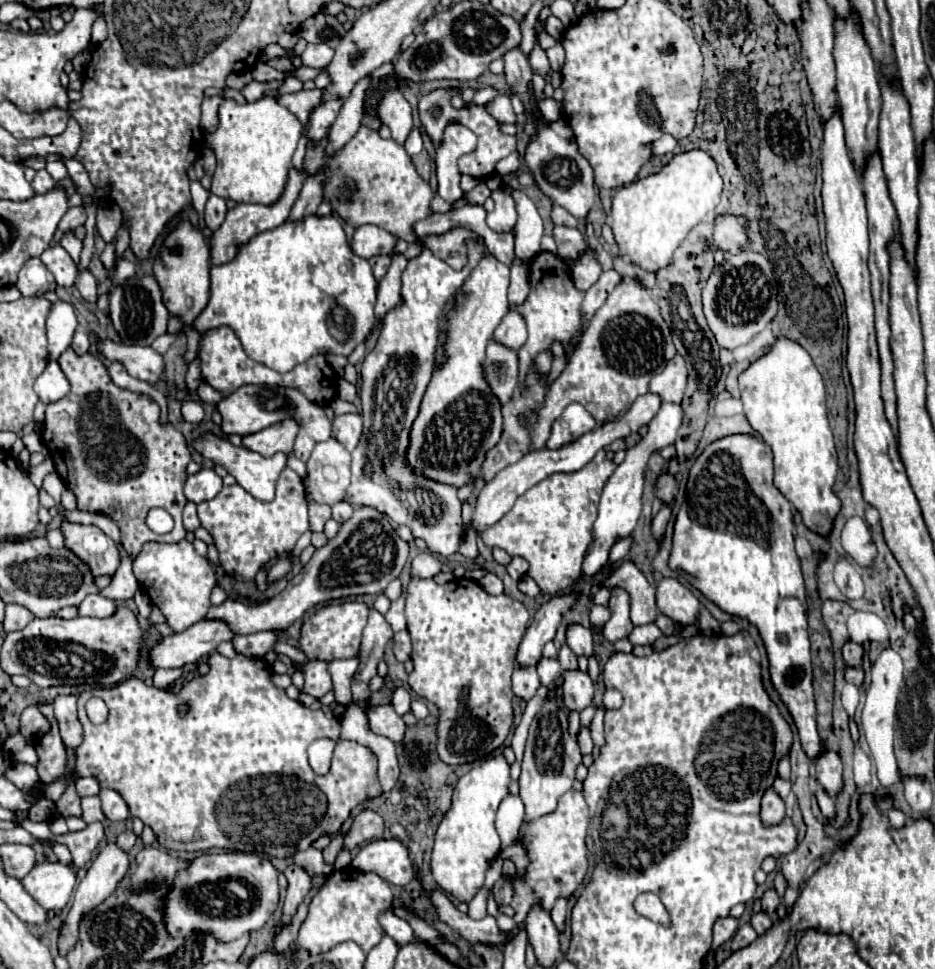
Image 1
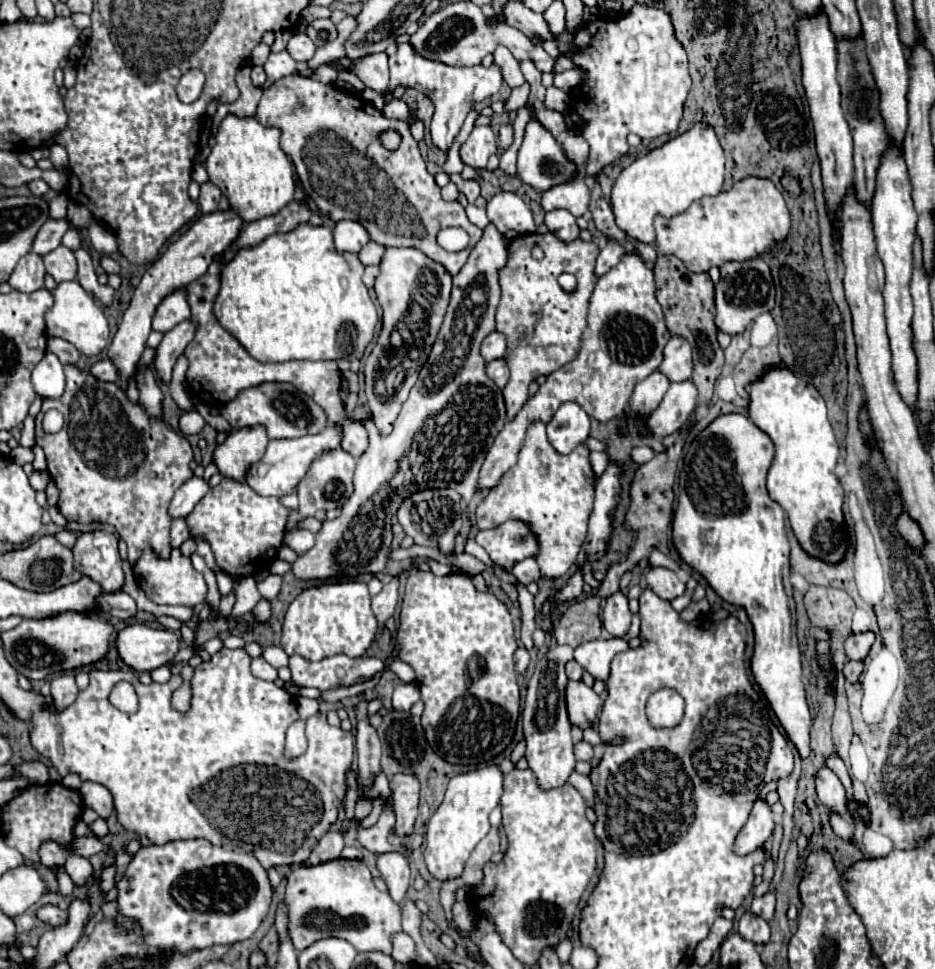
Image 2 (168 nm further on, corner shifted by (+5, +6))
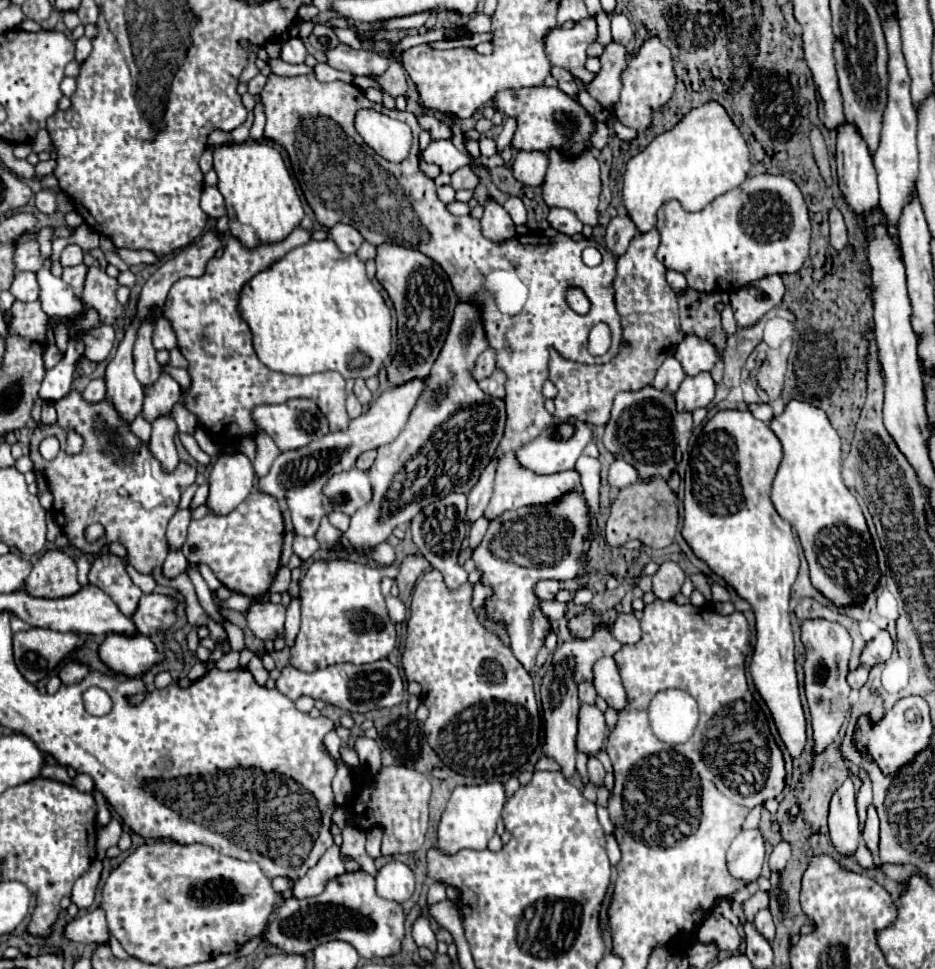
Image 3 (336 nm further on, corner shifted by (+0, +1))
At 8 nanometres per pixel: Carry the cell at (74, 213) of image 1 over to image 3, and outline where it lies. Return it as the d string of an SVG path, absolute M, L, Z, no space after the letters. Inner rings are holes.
M36 239L24 241L16 249L16 273L20 271L40 271L42 259L40 259L40 245Z

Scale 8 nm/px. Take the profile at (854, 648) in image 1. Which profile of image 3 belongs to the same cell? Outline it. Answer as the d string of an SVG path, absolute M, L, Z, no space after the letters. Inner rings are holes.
M880 631L872 641L866 643L866 647L860 655L860 663L864 667L874 667L876 663L882 663L890 657L892 647L894 647L894 643L892 643L890 635L886 631Z

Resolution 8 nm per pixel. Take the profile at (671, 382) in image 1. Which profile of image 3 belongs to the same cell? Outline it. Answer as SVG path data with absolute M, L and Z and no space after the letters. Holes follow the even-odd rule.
M686 335L678 343L674 357L680 361L688 377L696 377L702 371L712 371L712 367L718 361L716 349L706 339L700 339L694 335Z

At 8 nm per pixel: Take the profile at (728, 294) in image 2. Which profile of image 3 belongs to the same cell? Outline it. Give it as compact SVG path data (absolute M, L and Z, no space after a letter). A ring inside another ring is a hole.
M766 275L746 287L738 287L730 295L730 307L738 327L754 327L770 309L778 307L784 297L780 275Z

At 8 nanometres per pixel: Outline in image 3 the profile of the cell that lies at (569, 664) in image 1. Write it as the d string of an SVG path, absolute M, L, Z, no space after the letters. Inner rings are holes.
M580 683L578 693L580 693L582 703L594 703L594 699L596 699L596 691L594 691L592 683Z

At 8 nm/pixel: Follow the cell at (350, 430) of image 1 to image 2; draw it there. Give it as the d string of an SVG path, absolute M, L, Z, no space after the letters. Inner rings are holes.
M349 418L345 422L341 422L341 424L343 424L343 444L341 444L341 448L345 452L349 452L351 456L359 458L367 450L367 446L369 446L367 430L361 424L351 422Z

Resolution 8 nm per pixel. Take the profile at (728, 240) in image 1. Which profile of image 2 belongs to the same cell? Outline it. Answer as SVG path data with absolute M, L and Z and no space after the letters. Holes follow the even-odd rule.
M747 176L743 180L737 180L729 190L723 190L717 196L707 196L693 202L685 212L673 218L663 218L661 214L655 216L655 230L657 254L677 256L691 272L709 272L711 266L721 268L727 262L745 262L747 258L759 258L763 254L769 254L771 246L783 242L783 238L787 238L787 234L791 232L791 214L787 210L783 194L769 178Z

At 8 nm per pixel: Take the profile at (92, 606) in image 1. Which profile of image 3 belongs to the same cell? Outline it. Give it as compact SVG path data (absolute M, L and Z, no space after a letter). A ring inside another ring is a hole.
M156 593L142 595L132 615L132 621L142 635L156 635L158 631L168 629L176 621L174 609L176 609L176 599L172 597Z

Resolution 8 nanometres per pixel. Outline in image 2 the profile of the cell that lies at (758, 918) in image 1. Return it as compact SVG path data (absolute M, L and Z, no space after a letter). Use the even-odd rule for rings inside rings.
M745 912L739 920L739 934L755 944L767 944L769 942L769 924L763 918L759 918L751 912Z

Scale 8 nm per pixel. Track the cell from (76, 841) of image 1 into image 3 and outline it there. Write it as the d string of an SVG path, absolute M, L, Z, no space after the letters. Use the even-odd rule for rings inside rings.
M95 859L90 871L76 879L70 897L72 897L72 903L76 903L80 909L88 909L94 903L94 895L96 895L96 887L98 887L102 870L102 861Z

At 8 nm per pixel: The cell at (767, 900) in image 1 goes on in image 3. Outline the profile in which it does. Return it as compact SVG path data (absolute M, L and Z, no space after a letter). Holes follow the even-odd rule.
M770 909L758 911L758 915L756 915L756 919L754 919L754 925L756 925L756 929L758 929L768 941L774 939L774 921L772 921Z

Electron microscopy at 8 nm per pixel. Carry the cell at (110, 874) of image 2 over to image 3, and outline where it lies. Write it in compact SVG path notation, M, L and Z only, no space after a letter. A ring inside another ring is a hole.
M102 907L88 911L86 915L74 917L66 927L64 935L70 941L76 943L108 943L108 923L106 923L106 913Z

